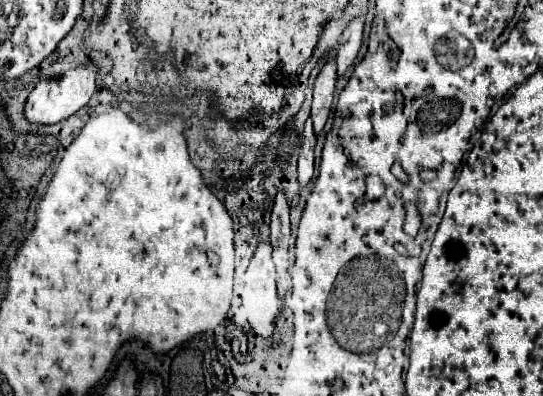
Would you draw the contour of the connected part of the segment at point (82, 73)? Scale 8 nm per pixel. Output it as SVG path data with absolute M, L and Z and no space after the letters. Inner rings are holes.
M92 64L78 66L62 74L60 78L52 80L42 80L36 84L36 88L30 92L26 106L24 106L24 116L30 124L56 124L60 120L66 120L68 116L76 114L82 106L88 104L96 90L96 68Z

